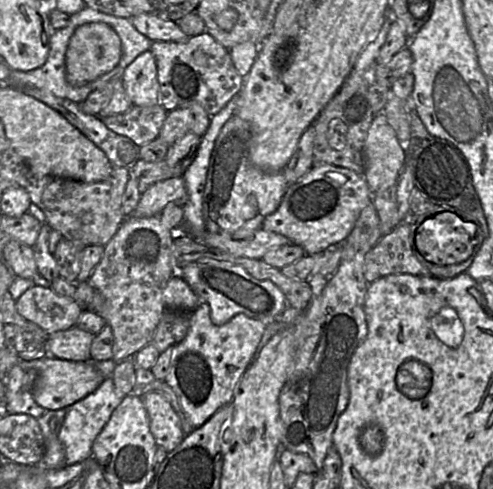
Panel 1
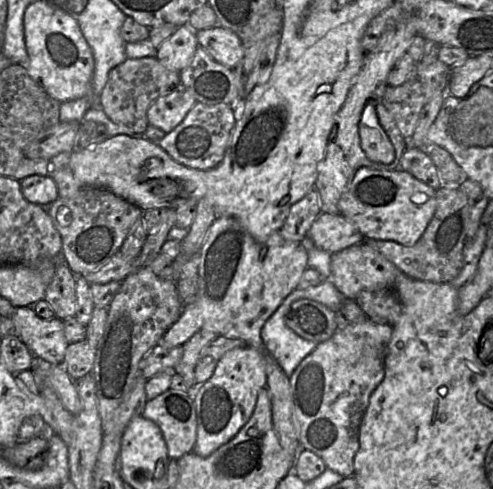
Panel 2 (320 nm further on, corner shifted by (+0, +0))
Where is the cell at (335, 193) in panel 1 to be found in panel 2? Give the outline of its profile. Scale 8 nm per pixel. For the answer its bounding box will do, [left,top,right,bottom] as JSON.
[338,168,437,245]

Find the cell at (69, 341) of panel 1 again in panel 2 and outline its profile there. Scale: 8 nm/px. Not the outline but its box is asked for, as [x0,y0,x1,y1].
[10,307,69,365]

